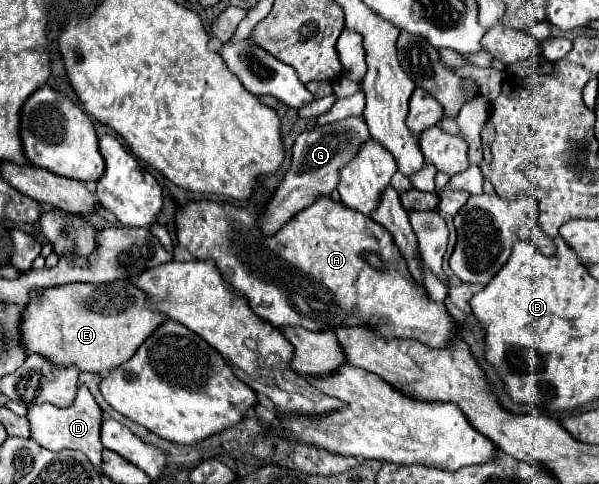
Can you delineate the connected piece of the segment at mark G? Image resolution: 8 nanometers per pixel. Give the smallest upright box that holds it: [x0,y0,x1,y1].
[260,115,370,235]

